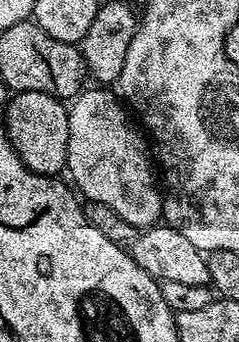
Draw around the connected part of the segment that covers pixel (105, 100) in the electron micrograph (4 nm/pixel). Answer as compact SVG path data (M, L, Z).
M105 87L93 88L97 89L86 88L78 93L68 106L67 173L73 176L72 184L82 198L107 203L111 211L123 215L123 219L138 231L144 231L158 224L163 217L163 193L150 146L131 120L118 94Z

